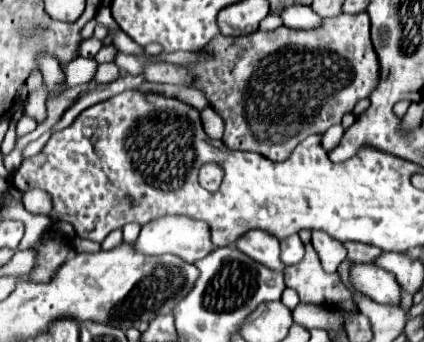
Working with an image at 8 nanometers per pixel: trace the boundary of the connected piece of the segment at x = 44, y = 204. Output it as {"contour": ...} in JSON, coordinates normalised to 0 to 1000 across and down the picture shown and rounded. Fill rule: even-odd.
{"contour":[[[66,556],[66,567],[57,567],[57,602],[80,626],[113,626],[113,614],[123,614],[123,579],[113,579],[104,556]]]}

